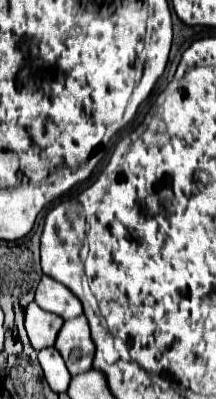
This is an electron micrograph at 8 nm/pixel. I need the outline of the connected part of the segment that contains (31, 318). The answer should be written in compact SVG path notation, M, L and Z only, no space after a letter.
M31 302L27 306L25 328L27 328L29 340L35 350L43 350L47 346L53 346L61 326L63 326L63 318L57 318L55 314L49 314L49 312L43 312L35 302Z

